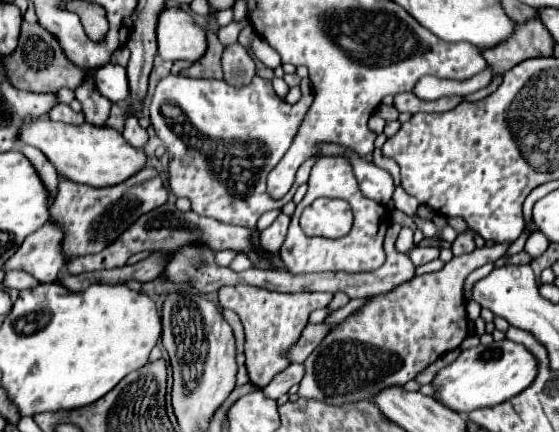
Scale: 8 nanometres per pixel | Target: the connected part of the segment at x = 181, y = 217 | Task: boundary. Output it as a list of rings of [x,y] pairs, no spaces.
[[[167,202],[165,206],[159,206],[157,210],[143,214],[129,230],[125,230],[125,234],[121,234],[121,238],[117,238],[117,242],[113,242],[113,246],[109,246],[109,250],[103,250],[101,254],[89,254],[85,258],[73,258],[67,262],[67,272],[69,274],[85,274],[85,272],[95,272],[95,270],[105,270],[105,268],[119,268],[125,266],[129,256],[143,252],[143,250],[161,250],[161,252],[169,252],[169,250],[177,250],[177,246],[181,248],[187,242],[203,242],[209,244],[215,252],[225,250],[225,248],[233,248],[237,252],[247,254],[253,260],[253,266],[259,268],[269,268],[269,264],[265,260],[261,260],[253,250],[251,250],[251,232],[249,228],[241,228],[241,226],[229,226],[229,224],[221,224],[213,218],[205,218],[199,216],[195,212],[179,212],[175,208],[173,202]]]

